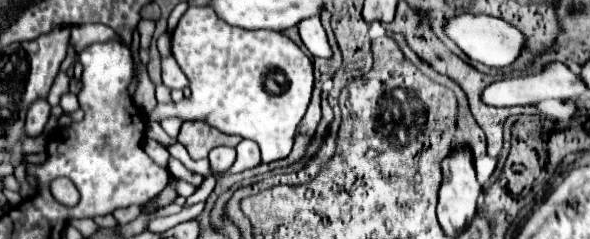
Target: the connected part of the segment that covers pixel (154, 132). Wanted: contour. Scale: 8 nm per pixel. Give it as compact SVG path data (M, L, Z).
M148 122L148 126L146 126L146 136L158 140L162 146L172 146L172 144L176 142L176 140L172 140L172 138L168 138L168 134L160 128L158 122Z

